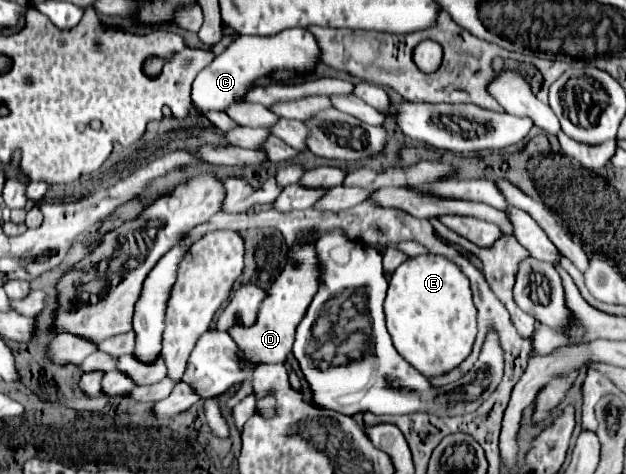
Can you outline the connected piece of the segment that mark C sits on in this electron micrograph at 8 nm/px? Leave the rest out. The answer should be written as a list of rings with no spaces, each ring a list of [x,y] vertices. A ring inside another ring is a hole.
[[[302,27],[280,31],[280,35],[240,35],[212,65],[204,67],[192,85],[192,103],[198,111],[226,111],[232,103],[242,103],[244,95],[254,87],[258,79],[268,77],[272,71],[296,71],[312,73],[320,63],[320,47],[316,37]]]

